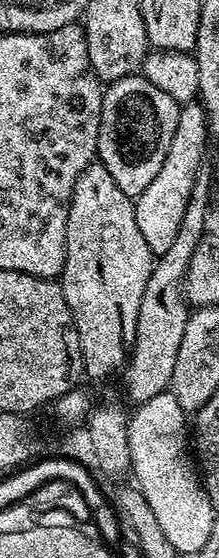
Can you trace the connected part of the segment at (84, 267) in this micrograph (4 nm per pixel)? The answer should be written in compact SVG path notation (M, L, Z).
M91 164L84 173L79 174L73 187L67 220L67 254L61 274L65 303L69 303L73 323L79 332L83 371L88 378L103 381L126 366L137 335L137 311L141 311L141 294L145 291L145 283L149 283L152 264L153 254L149 251L149 243L145 243L137 227L133 198L117 187L113 175L109 175L104 165Z

